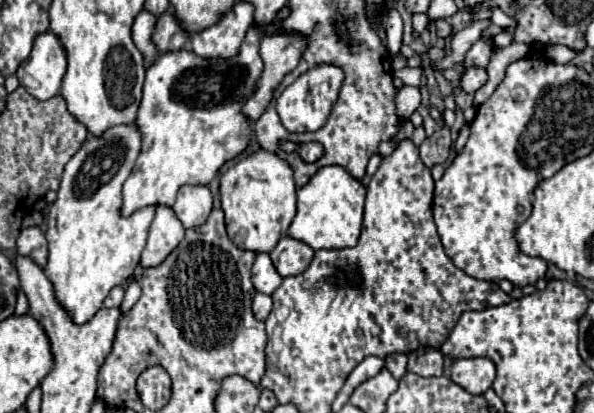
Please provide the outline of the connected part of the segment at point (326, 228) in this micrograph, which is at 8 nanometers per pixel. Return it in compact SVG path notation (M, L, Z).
M324 166L310 178L310 182L296 192L296 216L288 228L288 236L306 242L312 250L356 246L362 230L366 186L342 166Z

